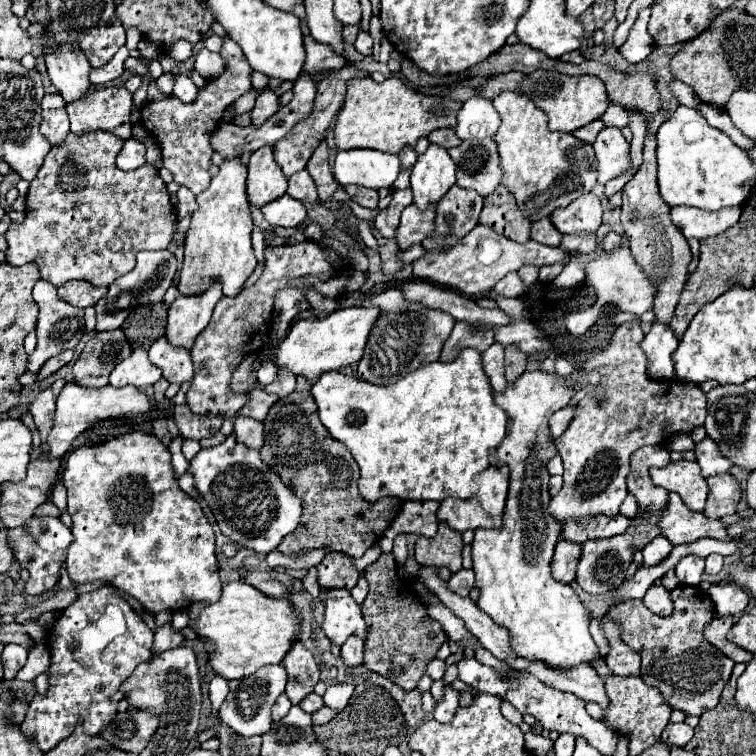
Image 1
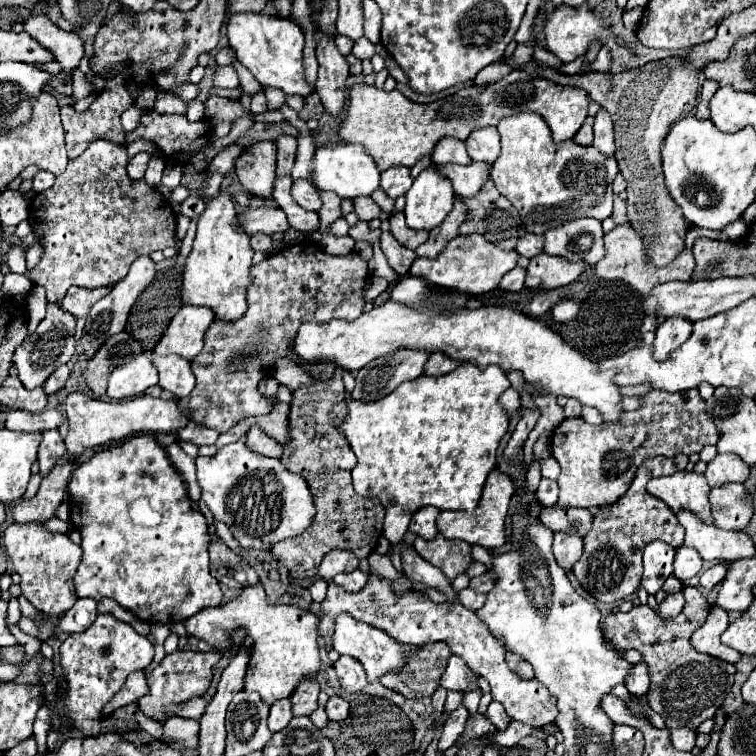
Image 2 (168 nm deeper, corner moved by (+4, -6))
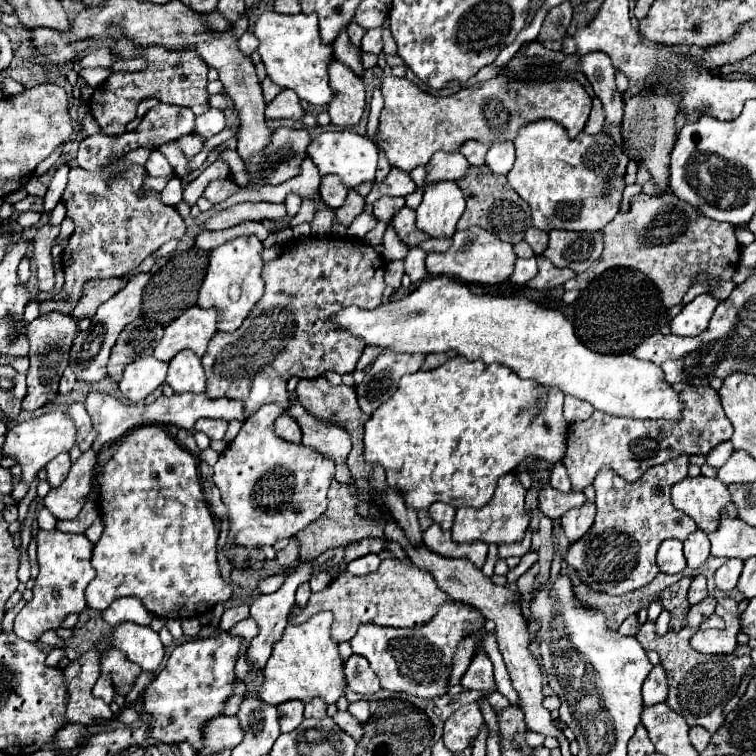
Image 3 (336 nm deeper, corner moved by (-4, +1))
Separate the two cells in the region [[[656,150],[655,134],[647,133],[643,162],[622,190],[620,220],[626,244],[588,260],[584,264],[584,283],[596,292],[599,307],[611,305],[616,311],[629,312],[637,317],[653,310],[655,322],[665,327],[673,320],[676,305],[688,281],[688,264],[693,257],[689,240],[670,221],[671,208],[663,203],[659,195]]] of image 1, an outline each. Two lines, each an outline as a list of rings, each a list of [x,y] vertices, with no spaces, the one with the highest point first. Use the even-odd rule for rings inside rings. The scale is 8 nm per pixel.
[[[646,134],[643,148],[643,162],[622,190],[621,225],[623,237],[634,258],[636,265],[654,285],[655,293],[651,310],[655,322],[669,326],[673,320],[676,305],[688,281],[688,264],[693,257],[688,244],[689,240],[670,221],[671,208],[663,203],[657,184],[657,141],[655,134]]]
[[[626,244],[612,251],[604,251],[600,256],[588,260],[584,264],[584,273],[586,273],[584,283],[596,292],[599,307],[611,305],[616,311],[629,312],[637,317],[651,310],[655,293],[654,285],[636,265]]]

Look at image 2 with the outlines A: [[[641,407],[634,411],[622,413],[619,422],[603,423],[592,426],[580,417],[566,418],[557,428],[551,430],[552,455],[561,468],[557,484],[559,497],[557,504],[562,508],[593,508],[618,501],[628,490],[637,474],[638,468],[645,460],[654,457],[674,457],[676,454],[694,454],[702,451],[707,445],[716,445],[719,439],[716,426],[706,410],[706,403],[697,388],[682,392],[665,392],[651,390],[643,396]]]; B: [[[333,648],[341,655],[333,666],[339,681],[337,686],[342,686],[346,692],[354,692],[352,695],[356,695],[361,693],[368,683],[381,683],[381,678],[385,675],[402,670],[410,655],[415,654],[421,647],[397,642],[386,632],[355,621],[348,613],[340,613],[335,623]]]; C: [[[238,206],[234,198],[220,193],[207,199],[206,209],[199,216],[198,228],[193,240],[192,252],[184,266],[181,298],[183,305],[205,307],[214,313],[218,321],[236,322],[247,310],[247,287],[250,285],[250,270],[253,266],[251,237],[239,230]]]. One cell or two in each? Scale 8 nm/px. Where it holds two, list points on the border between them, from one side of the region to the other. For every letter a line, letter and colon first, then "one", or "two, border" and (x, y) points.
A: one
B: two, border (341, 655), (350, 655), (357, 659), (361, 663), (368, 682)
C: one

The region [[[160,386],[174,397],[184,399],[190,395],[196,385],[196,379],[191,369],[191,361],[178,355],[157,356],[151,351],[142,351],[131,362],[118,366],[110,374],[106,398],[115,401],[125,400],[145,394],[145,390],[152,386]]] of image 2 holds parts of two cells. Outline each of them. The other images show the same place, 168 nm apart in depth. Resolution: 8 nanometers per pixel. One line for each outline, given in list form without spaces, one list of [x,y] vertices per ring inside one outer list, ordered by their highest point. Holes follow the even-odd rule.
[[[142,351],[131,362],[118,366],[110,374],[106,398],[125,400],[145,394],[145,390],[159,382],[158,369],[153,363],[153,352]]]
[[[153,355],[154,366],[158,369],[158,386],[167,390],[174,397],[184,399],[190,395],[196,385],[196,379],[191,369],[191,361],[178,355]]]

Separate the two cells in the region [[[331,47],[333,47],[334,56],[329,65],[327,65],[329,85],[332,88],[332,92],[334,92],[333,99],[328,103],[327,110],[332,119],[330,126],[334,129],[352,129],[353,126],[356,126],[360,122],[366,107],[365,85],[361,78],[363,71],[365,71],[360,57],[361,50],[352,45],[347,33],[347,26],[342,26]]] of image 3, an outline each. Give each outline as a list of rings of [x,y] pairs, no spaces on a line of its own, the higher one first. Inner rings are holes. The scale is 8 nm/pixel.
[[[342,26],[331,47],[333,47],[334,51],[333,58],[338,59],[338,61],[350,67],[350,70],[354,71],[354,74],[362,76],[365,70],[360,57],[361,50],[355,47],[355,45],[352,45],[347,33],[347,26]]]
[[[333,58],[327,68],[329,85],[334,92],[327,110],[332,119],[330,126],[334,129],[352,129],[365,112],[364,82],[361,76],[354,74],[338,59]]]

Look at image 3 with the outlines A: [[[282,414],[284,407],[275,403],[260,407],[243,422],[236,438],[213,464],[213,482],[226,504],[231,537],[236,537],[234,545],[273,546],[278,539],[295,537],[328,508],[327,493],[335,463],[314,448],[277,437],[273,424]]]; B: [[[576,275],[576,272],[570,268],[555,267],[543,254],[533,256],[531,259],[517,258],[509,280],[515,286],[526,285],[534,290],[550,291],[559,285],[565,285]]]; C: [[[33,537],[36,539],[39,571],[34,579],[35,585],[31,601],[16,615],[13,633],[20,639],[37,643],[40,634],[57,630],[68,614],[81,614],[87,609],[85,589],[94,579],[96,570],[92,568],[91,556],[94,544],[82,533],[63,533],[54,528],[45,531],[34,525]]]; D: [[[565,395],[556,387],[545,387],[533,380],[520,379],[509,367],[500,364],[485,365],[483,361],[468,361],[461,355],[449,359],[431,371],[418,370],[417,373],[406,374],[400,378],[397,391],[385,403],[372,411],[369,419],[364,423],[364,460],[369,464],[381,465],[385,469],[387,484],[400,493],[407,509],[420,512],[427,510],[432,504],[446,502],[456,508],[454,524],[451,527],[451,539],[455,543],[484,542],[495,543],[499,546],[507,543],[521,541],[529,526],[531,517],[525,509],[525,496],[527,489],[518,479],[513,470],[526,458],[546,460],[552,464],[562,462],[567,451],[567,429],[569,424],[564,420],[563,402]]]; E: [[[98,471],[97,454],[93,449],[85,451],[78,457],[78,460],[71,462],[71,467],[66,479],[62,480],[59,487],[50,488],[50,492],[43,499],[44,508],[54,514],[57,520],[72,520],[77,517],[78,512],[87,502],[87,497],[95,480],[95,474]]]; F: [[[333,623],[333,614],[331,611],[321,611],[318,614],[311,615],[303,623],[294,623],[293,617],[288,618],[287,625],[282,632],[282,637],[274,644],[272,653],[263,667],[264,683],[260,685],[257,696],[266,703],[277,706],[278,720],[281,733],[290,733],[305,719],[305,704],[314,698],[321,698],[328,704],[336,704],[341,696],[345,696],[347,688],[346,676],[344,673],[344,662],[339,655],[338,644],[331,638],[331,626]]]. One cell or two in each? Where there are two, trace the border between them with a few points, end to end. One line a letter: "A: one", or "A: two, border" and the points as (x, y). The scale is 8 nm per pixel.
A: one
B: two, border (535, 257), (537, 271), (525, 284)
C: one
D: two, border (512, 472), (506, 472), (496, 481), (489, 501), (477, 508), (462, 505), (456, 509)
E: one
F: two, border (305, 703), (298, 699), (291, 699), (281, 702), (277, 706)

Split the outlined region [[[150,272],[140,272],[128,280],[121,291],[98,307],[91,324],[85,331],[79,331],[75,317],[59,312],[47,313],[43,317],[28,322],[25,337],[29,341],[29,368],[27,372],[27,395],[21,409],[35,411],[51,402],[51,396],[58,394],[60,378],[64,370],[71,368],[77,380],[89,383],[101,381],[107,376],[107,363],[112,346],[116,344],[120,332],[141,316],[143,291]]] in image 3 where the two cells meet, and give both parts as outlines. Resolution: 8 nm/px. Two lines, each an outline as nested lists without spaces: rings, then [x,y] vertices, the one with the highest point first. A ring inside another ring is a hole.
[[[140,272],[129,279],[121,291],[98,307],[94,317],[91,318],[92,325],[85,331],[79,331],[70,350],[69,364],[77,380],[94,383],[107,376],[107,363],[112,346],[116,344],[120,332],[141,316],[143,291],[150,278],[150,272]]]
[[[53,312],[26,324],[25,337],[29,341],[29,368],[27,395],[21,403],[21,409],[35,411],[51,402],[51,396],[58,394],[60,378],[64,370],[69,368],[70,350],[79,333],[77,321],[71,314]]]

